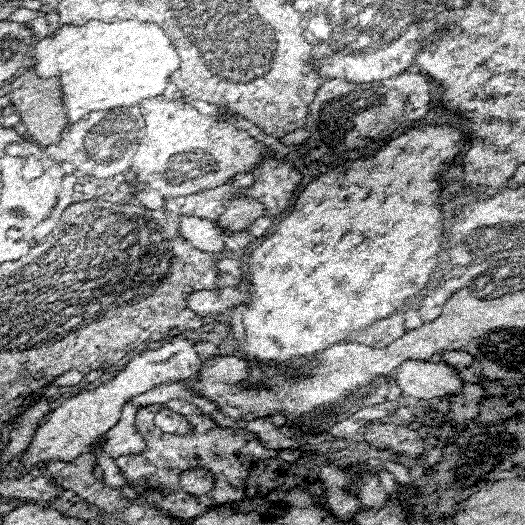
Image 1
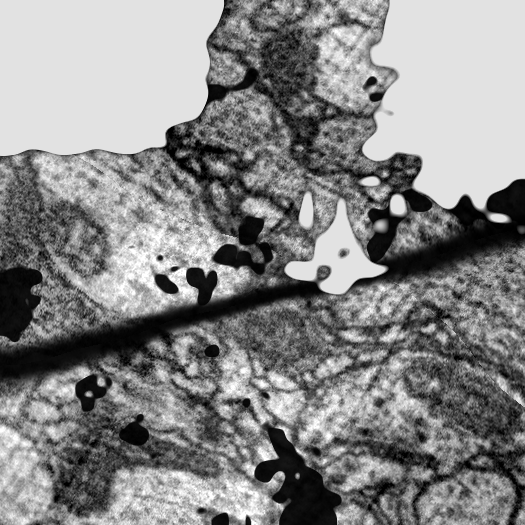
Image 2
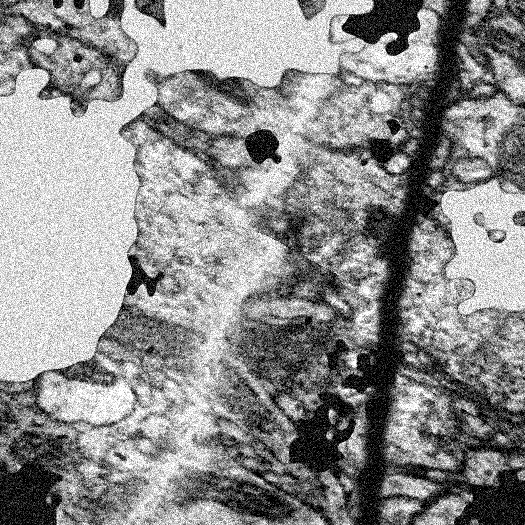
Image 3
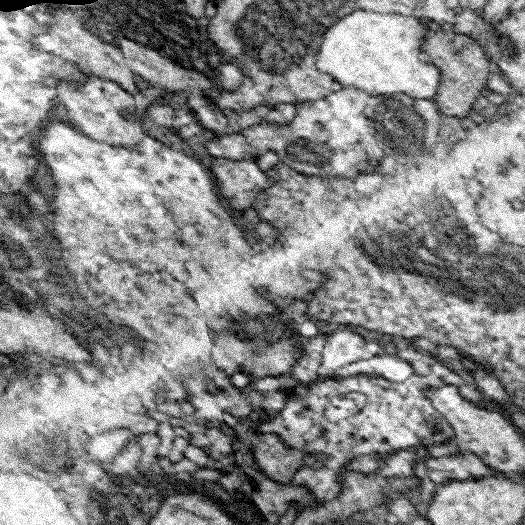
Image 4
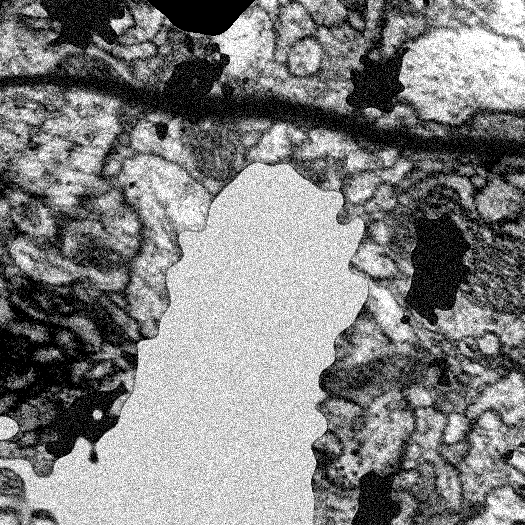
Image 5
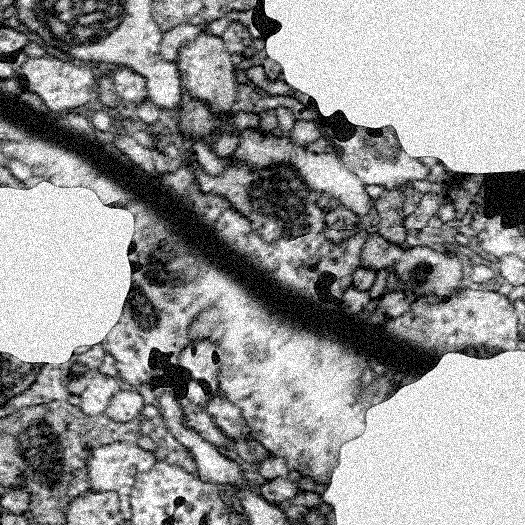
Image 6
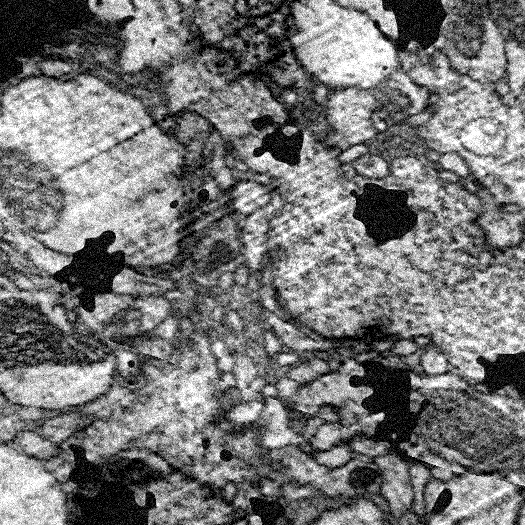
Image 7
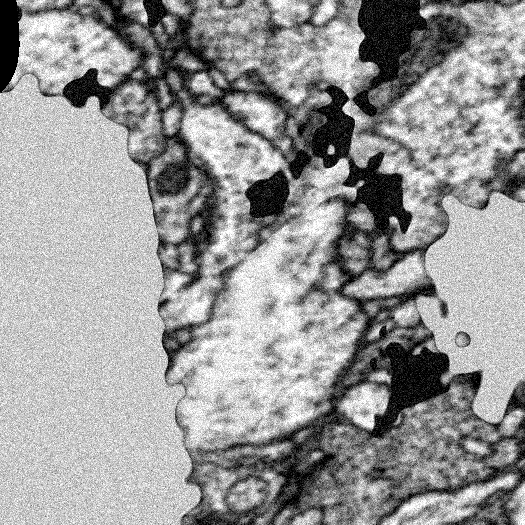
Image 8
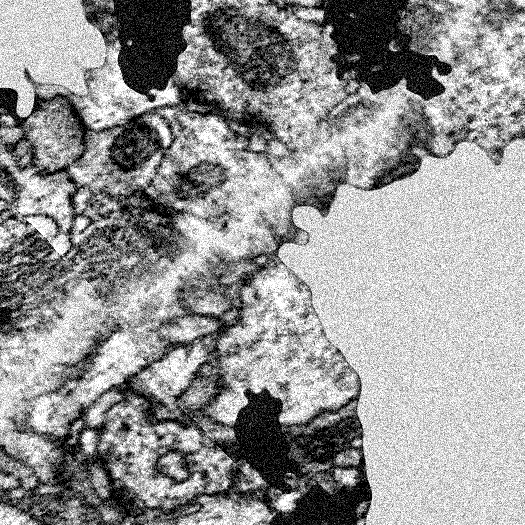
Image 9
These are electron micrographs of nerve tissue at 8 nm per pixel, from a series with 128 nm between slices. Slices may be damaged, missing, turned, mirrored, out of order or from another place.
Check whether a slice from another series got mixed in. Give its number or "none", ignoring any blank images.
6

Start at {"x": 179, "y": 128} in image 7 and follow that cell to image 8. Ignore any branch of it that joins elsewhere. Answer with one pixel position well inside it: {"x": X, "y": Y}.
{"x": 177, "y": 189}

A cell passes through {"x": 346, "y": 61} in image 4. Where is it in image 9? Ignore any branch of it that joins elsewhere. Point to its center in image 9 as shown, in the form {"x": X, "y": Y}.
{"x": 109, "y": 80}

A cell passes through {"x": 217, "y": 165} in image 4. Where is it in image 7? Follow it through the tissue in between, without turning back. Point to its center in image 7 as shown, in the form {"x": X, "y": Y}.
{"x": 247, "y": 196}

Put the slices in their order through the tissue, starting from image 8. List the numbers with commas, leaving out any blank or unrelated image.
8, 5, 9, 1, 4, 3, 2, 7

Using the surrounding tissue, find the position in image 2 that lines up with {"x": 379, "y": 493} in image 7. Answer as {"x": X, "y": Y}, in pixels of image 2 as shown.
{"x": 366, "y": 481}

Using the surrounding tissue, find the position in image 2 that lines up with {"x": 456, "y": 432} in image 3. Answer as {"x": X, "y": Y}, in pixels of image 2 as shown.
{"x": 460, "y": 411}

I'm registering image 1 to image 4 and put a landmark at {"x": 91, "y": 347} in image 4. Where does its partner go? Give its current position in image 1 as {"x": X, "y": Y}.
{"x": 428, "y": 326}

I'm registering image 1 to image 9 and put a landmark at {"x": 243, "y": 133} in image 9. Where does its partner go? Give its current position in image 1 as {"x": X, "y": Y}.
{"x": 222, "y": 123}

